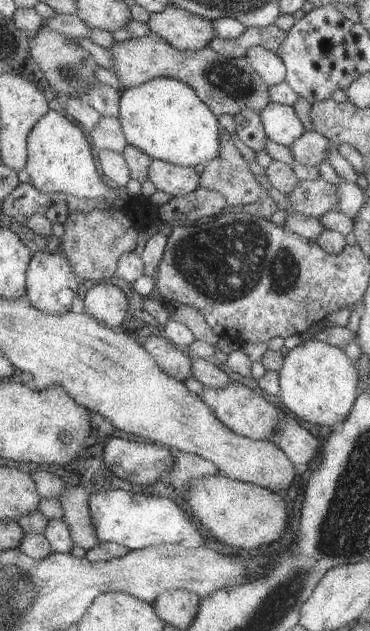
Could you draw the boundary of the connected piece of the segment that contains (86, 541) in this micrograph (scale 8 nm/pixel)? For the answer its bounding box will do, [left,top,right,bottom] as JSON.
[59,485,98,551]

